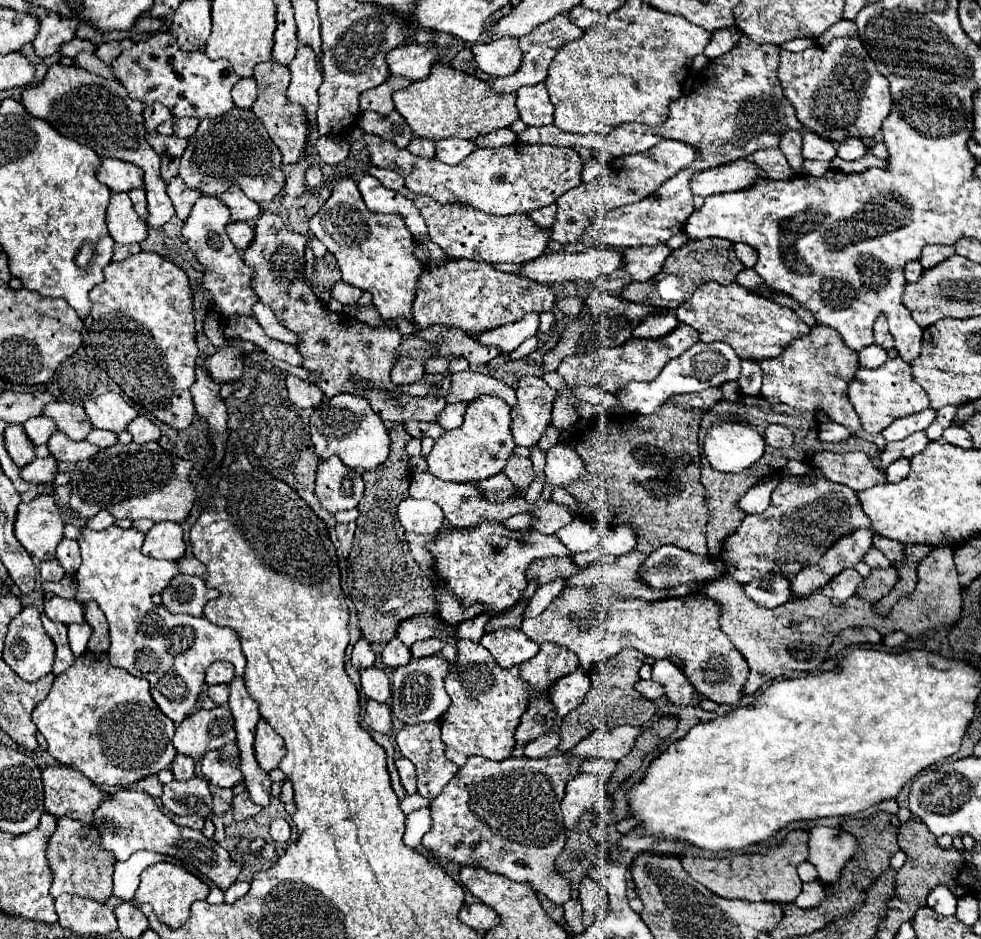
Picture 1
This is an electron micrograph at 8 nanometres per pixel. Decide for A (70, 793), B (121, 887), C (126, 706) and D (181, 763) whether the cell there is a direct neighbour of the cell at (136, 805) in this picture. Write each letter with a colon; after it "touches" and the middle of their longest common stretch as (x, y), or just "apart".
A: touches (99, 807)
B: touches (149, 850)
C: touches (120, 788)
D: apart

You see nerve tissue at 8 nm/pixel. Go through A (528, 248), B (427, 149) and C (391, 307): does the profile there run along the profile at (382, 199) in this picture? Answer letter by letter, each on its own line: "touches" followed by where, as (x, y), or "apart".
A: touches (418, 210)
B: apart
C: touches (383, 213)

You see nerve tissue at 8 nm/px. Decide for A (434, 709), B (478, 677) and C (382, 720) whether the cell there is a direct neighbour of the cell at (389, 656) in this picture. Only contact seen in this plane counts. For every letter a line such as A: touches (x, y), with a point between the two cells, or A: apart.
A: touches (403, 665)
B: apart
C: apart

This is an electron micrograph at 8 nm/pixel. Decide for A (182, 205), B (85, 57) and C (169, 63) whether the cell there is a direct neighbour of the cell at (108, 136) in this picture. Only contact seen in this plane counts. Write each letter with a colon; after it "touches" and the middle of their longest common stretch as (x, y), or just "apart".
A: touches (170, 198)
B: touches (92, 72)
C: touches (127, 91)

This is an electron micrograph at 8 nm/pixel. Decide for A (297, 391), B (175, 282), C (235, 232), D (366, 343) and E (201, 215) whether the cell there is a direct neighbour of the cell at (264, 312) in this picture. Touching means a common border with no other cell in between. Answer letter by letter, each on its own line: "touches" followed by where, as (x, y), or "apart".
A: apart
B: apart
C: apart
D: touches (281, 321)
E: touches (252, 307)

